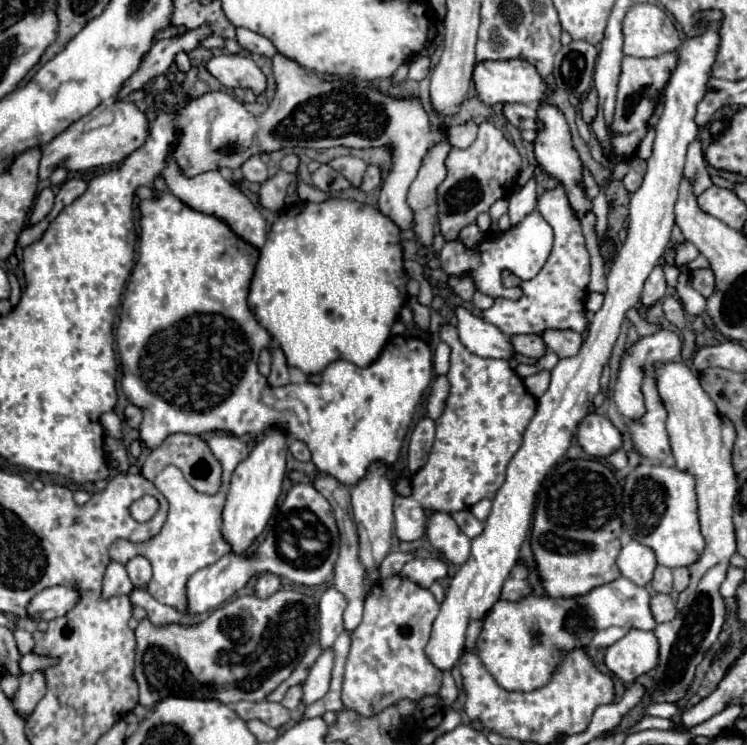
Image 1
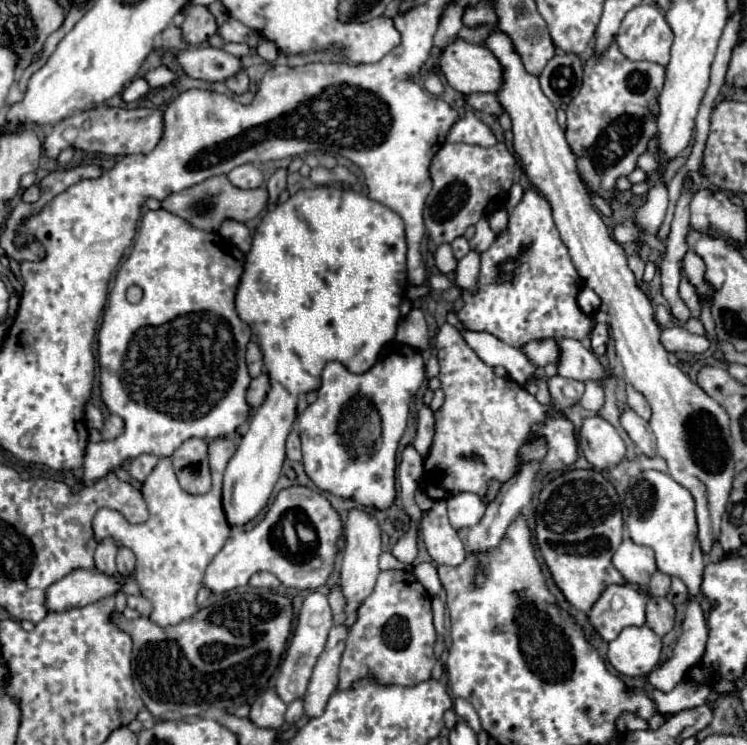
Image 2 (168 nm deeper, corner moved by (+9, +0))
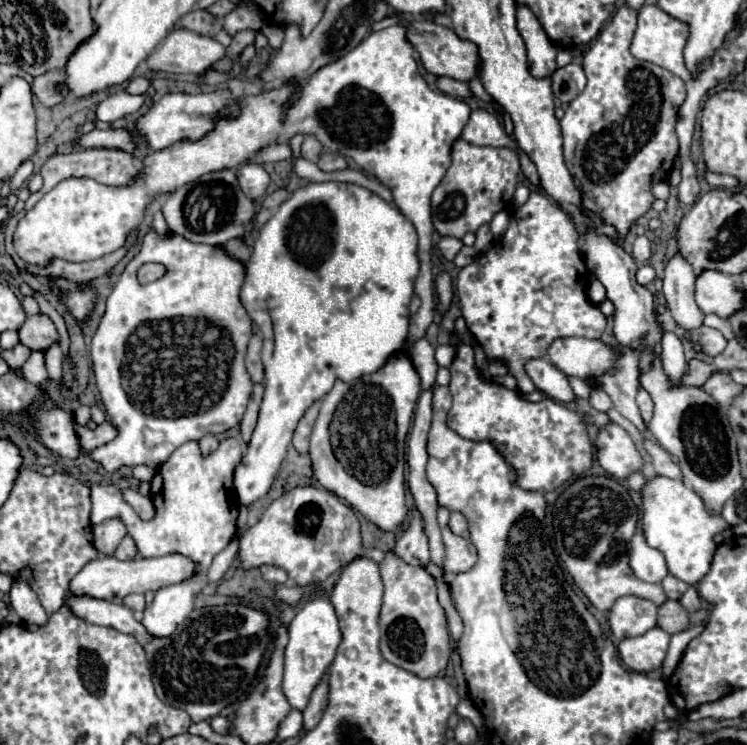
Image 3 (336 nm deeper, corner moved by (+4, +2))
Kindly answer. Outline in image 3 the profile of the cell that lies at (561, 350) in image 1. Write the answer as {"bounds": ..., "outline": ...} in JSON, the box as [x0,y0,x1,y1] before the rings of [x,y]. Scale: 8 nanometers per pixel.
{"bounds":[588,348,646,432],"outline":[[[630,348],[624,350],[624,356],[618,360],[616,370],[612,374],[604,374],[596,380],[588,380],[596,386],[600,386],[614,402],[614,408],[628,418],[640,432],[646,432],[646,422],[642,420],[638,406],[636,406],[636,392],[638,392],[638,380],[636,380],[636,362],[638,362],[640,350]]]}

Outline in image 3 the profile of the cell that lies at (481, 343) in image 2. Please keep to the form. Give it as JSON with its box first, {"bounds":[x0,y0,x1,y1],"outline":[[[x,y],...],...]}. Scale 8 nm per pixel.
{"bounds":[526,358,578,404],"outline":[[[542,358],[530,360],[526,364],[526,372],[532,378],[532,382],[536,384],[536,388],[540,392],[544,392],[546,396],[550,396],[562,404],[570,404],[570,402],[578,400],[576,394],[572,392],[568,376],[562,370],[558,370],[552,362],[542,360]]]}

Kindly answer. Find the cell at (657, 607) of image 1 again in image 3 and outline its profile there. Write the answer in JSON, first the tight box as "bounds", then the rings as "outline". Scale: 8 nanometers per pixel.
{"bounds":[658,600,688,634],"outline":[[[668,600],[658,608],[658,626],[668,634],[678,634],[688,628],[688,612],[676,600]]]}

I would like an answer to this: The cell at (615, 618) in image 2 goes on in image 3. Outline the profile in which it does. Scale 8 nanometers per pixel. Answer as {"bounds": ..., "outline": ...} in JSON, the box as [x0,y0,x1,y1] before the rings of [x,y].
{"bounds":[610,596,658,640],"outline":[[[622,596],[610,610],[612,634],[622,640],[628,636],[642,636],[656,626],[658,606],[636,596]]]}

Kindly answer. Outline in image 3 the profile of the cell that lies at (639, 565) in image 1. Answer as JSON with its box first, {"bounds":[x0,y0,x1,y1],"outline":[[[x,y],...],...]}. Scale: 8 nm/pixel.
{"bounds":[630,532,668,582],"outline":[[[638,532],[632,538],[630,566],[634,574],[644,582],[662,582],[668,576],[664,554],[646,544],[646,538]]]}

